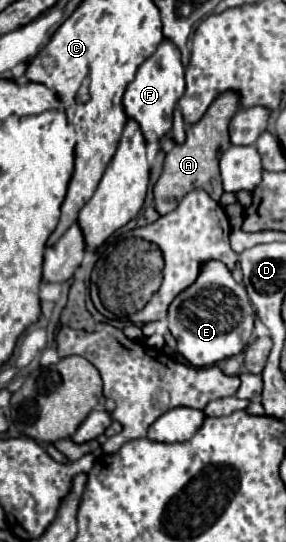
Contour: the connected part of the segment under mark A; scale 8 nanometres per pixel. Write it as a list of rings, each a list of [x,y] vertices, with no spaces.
[[[226,91],[226,95],[218,95],[218,99],[214,99],[214,103],[208,107],[206,115],[198,123],[188,127],[186,143],[174,145],[174,149],[166,155],[164,171],[154,185],[154,201],[160,215],[174,211],[180,199],[196,187],[202,187],[212,195],[212,177],[220,177],[218,159],[230,147],[228,125],[236,111],[238,111],[238,95],[234,95],[234,91]]]

